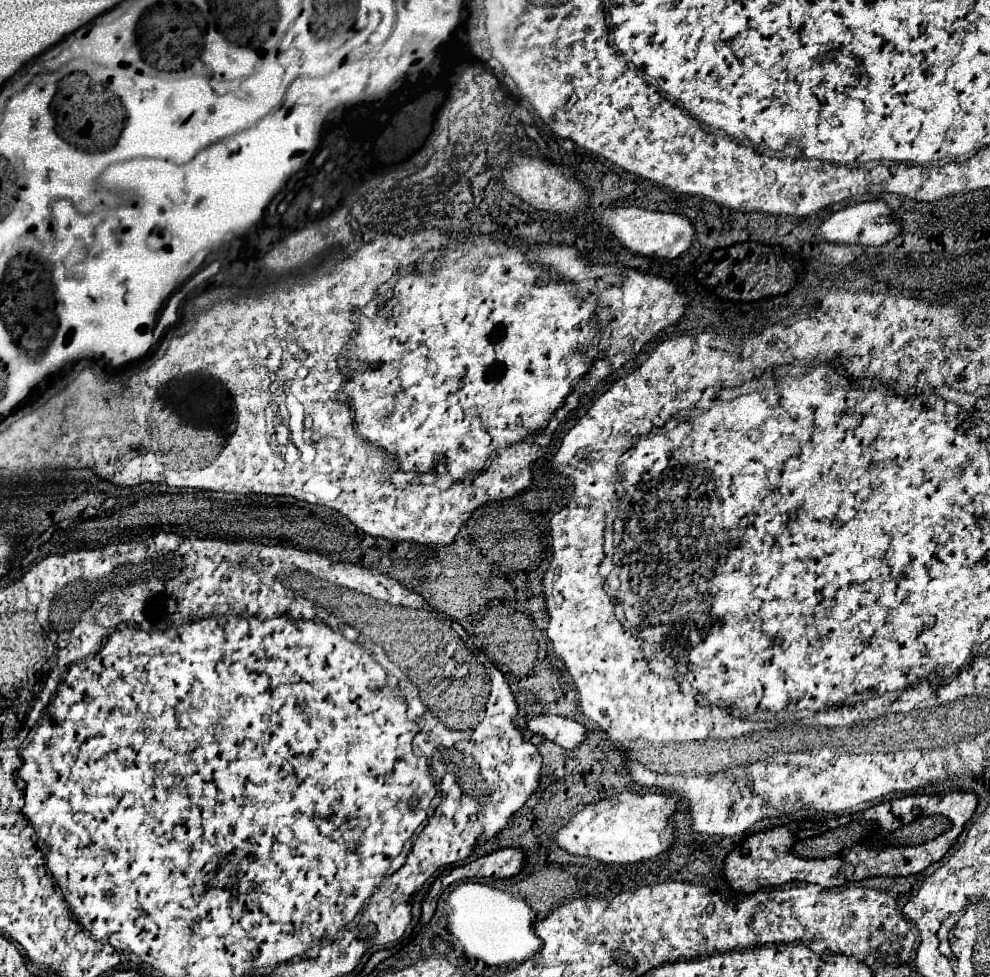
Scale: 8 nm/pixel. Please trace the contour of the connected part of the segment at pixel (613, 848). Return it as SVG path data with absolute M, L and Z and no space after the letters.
M617 793L597 803L585 805L571 817L567 825L553 833L553 841L559 849L571 855L591 857L601 863L645 861L671 847L673 829L669 825L669 815L675 811L675 803L675 799L657 793Z

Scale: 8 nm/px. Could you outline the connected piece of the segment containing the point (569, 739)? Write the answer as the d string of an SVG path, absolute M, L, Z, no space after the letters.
M535 715L527 719L527 729L531 733L539 733L545 739L565 747L575 749L585 739L585 727L577 721L559 717L559 715Z

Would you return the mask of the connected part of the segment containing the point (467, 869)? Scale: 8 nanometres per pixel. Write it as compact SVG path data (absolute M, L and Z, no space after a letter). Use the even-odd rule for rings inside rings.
M497 849L485 857L475 859L473 863L443 871L439 875L442 887L445 889L453 882L459 879L481 879L481 877L493 877L495 879L505 879L505 877L513 877L521 871L523 867L523 853L521 849Z

